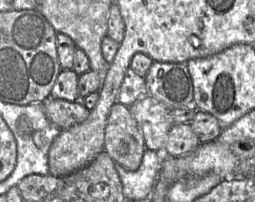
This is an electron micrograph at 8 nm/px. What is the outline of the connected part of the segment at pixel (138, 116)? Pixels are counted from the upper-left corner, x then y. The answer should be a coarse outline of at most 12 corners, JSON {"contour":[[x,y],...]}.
{"contour":[[151,95],[129,108],[146,149],[163,153],[172,111]]}

